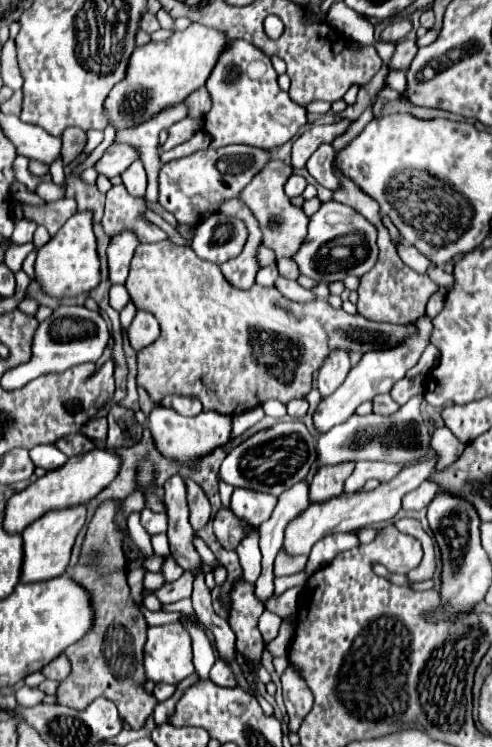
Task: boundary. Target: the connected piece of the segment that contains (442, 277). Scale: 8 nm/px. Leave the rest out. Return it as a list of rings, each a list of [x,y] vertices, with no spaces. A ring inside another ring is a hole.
[[[430,264],[430,266],[428,266],[428,270],[426,270],[426,274],[428,274],[428,276],[430,276],[438,286],[446,286],[446,288],[448,288],[448,286],[452,286],[452,280],[454,280],[454,278],[452,278],[452,274],[446,274],[440,266]]]

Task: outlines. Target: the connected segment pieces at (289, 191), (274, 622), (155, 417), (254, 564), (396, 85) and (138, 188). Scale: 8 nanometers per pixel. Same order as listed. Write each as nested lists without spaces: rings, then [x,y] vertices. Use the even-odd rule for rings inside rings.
[[[292,174],[292,176],[288,178],[288,182],[284,184],[284,192],[286,192],[288,198],[300,196],[300,194],[304,192],[304,188],[306,188],[306,180],[304,180],[302,176],[298,176],[298,174]]]
[[[264,610],[264,614],[260,616],[258,628],[260,628],[262,638],[264,638],[264,642],[266,642],[266,644],[268,644],[268,642],[272,642],[272,640],[278,636],[280,622],[282,622],[282,618],[280,618],[280,616],[276,616],[276,614],[272,614],[272,612],[268,612],[268,610]]]
[[[154,404],[154,408],[148,414],[148,428],[158,452],[162,452],[164,458],[176,464],[190,466],[190,468],[194,468],[198,460],[202,460],[204,456],[212,454],[216,448],[228,442],[230,424],[232,424],[230,416],[222,416],[216,412],[200,412],[198,416],[186,418],[186,416],[180,416],[176,410],[166,408],[162,404]]]
[[[254,527],[248,538],[244,538],[240,542],[240,546],[236,548],[236,552],[240,556],[240,564],[244,568],[244,580],[248,584],[254,584],[260,576],[260,558],[262,558],[262,554],[260,554],[258,544],[259,537],[258,527]]]
[[[389,70],[384,82],[386,82],[388,88],[394,88],[398,92],[406,92],[406,88],[408,88],[408,84],[406,84],[406,73],[402,71]]]
[[[136,160],[134,164],[128,166],[128,170],[122,174],[122,180],[124,180],[126,190],[128,190],[132,196],[144,198],[148,180],[146,180],[146,170],[144,170],[144,166],[140,164],[140,160]]]

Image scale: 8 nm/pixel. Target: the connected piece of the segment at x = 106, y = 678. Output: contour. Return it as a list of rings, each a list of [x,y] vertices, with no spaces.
[[[76,564],[70,566],[66,574],[90,592],[94,608],[94,628],[80,642],[72,644],[64,652],[72,664],[72,672],[58,686],[56,704],[84,710],[92,700],[104,696],[116,704],[120,718],[126,724],[130,724],[134,730],[140,730],[146,724],[148,716],[154,712],[158,700],[142,688],[146,682],[142,646],[146,642],[148,624],[138,604],[130,596],[126,572],[100,576],[94,564]]]

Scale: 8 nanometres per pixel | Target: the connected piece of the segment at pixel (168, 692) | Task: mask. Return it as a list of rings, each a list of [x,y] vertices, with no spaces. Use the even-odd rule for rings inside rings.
[[[156,684],[156,688],[154,688],[152,694],[154,694],[160,702],[164,702],[164,700],[168,700],[174,692],[176,692],[176,686],[174,686],[174,684]]]

